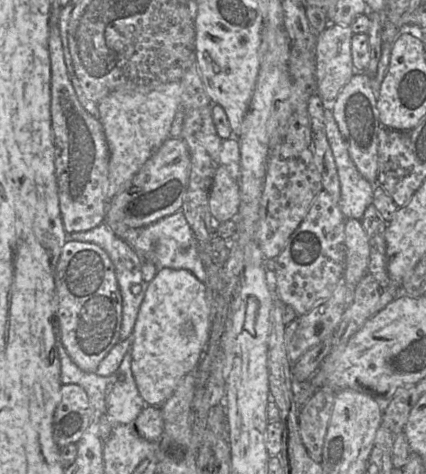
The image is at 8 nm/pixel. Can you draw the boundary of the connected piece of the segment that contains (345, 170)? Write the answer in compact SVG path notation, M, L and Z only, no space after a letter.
M330 108L324 111L325 132L332 150L334 161L337 167L337 173L340 183L340 209L346 218L361 220L366 208L373 203L374 186L368 182L358 171L352 159L349 156L347 145L342 137L338 125L334 119Z

